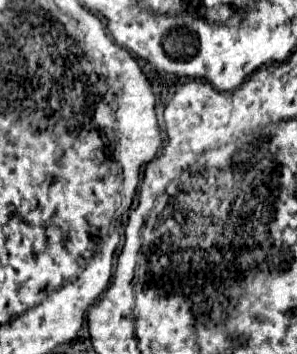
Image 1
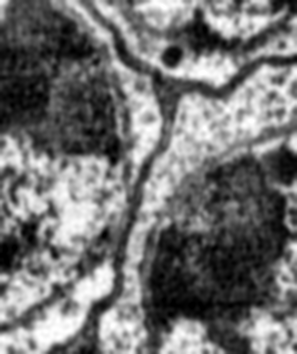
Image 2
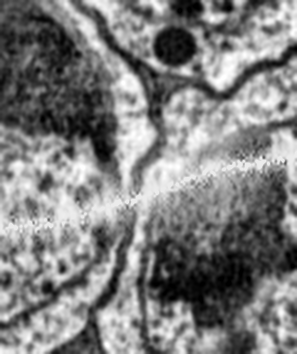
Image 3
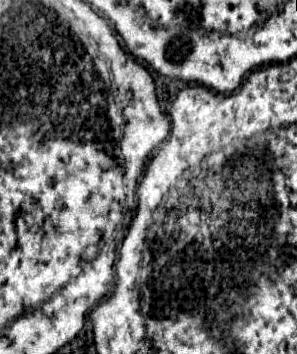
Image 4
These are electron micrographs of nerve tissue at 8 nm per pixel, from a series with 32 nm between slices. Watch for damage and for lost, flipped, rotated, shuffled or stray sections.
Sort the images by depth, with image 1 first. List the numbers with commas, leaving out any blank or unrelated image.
1, 3, 4, 2

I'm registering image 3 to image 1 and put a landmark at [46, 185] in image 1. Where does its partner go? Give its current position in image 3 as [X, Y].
[40, 187]

